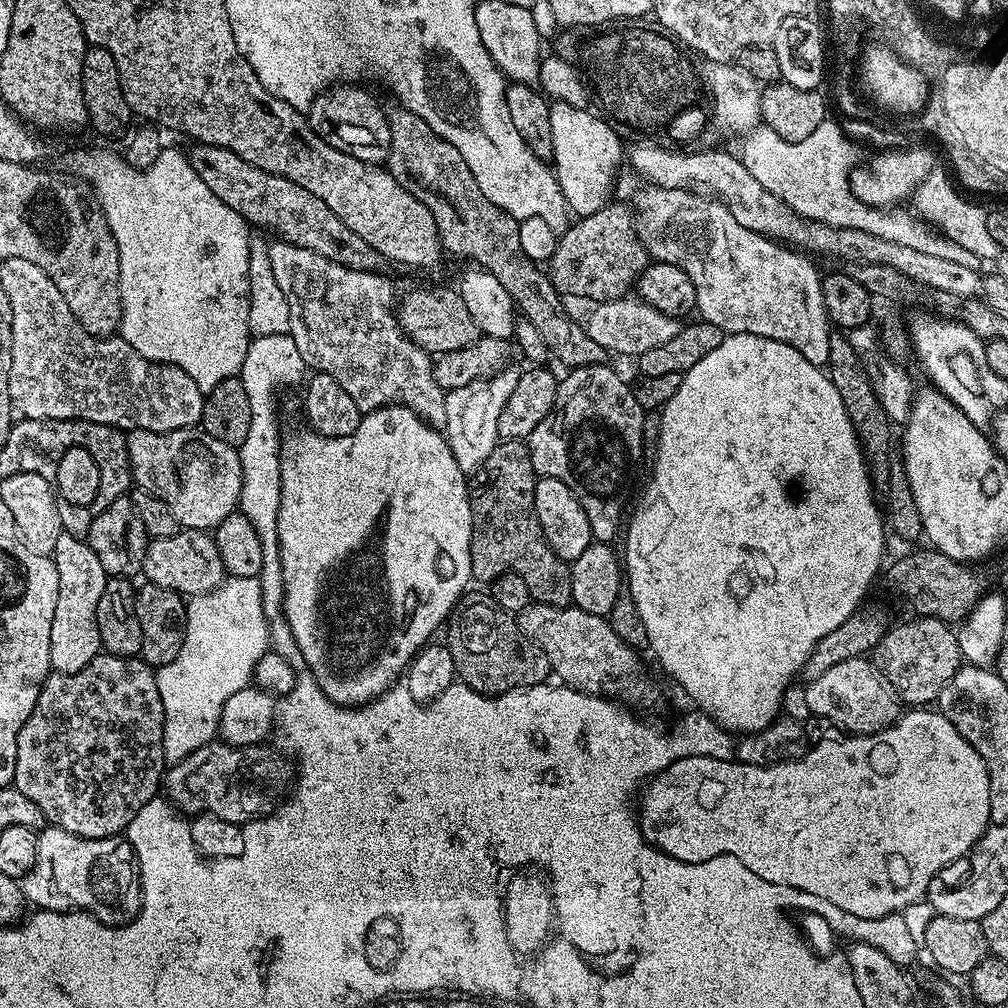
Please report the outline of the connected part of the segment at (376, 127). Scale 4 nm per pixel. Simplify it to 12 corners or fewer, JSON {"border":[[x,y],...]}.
{"border":[[344,82],[306,111],[318,138],[383,165],[388,117],[370,93]]}

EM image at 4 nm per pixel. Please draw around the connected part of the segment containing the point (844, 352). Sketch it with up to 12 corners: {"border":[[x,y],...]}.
{"border":[[847,335],[826,371],[854,426],[891,535],[916,542],[922,514],[897,429]]}

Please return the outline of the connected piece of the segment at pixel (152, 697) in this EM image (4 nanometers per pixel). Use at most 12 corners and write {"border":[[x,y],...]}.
{"border":[[157,669],[44,680],[14,786],[49,825],[120,836],[166,776]]}

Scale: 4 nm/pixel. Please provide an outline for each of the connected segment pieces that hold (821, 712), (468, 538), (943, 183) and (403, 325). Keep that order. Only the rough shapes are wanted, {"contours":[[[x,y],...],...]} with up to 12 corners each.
{"contours":[[[868,658],[809,683],[804,704],[848,734],[880,732],[902,712]],[[403,404],[283,441],[284,616],[383,696],[472,580],[466,473]],[[944,166],[916,188],[915,211],[948,240],[995,261],[988,212],[964,200]],[[455,287],[416,288],[400,329],[429,354],[481,337]]]}

